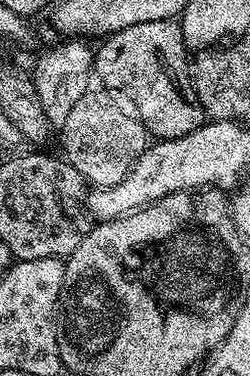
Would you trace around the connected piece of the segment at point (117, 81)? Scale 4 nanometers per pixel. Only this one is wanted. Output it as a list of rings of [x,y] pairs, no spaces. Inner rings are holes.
[[[176,19],[160,20],[159,22],[139,22],[135,26],[127,26],[123,30],[112,33],[104,41],[105,44],[100,49],[96,49],[93,58],[93,67],[95,76],[97,76],[102,85],[107,88],[118,88],[139,110],[139,118],[145,124],[145,129],[150,137],[157,140],[174,140],[175,138],[183,138],[187,134],[191,134],[191,130],[195,130],[199,125],[206,123],[207,117],[205,111],[202,110],[196,99],[184,96],[181,92],[173,92],[177,88],[177,84],[173,81],[173,76],[169,73],[168,64],[173,64],[176,60],[181,60],[187,55],[185,47],[185,39],[181,33],[180,23]]]

